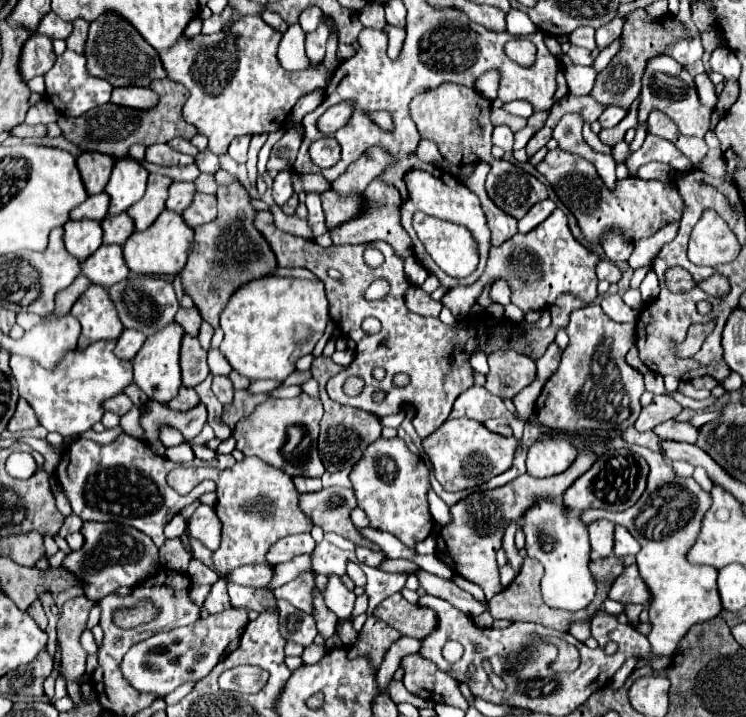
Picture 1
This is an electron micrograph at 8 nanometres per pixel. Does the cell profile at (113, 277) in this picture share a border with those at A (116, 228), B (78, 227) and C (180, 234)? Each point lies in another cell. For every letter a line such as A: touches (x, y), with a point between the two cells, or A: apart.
A: touches (112, 244)
B: touches (90, 254)
C: touches (124, 260)

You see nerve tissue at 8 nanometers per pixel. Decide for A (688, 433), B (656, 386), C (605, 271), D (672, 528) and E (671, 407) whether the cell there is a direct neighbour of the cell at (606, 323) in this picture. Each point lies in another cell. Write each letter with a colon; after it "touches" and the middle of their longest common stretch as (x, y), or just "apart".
A: touches (656, 435)
B: touches (643, 382)
C: apart
D: touches (646, 448)
E: touches (636, 428)

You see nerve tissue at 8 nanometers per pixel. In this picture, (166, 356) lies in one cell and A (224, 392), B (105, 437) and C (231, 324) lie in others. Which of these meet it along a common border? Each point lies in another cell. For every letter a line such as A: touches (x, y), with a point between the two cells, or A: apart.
A: apart
B: apart
C: apart

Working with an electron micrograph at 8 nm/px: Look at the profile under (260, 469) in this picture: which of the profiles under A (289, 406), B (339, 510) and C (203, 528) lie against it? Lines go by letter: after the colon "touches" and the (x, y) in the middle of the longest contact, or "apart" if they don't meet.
A: touches (270, 464)
B: touches (303, 511)
C: touches (221, 529)

